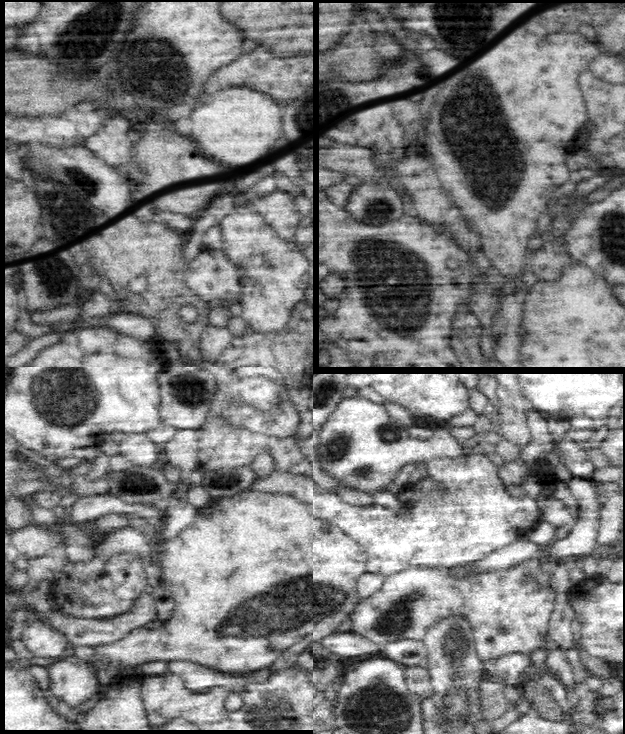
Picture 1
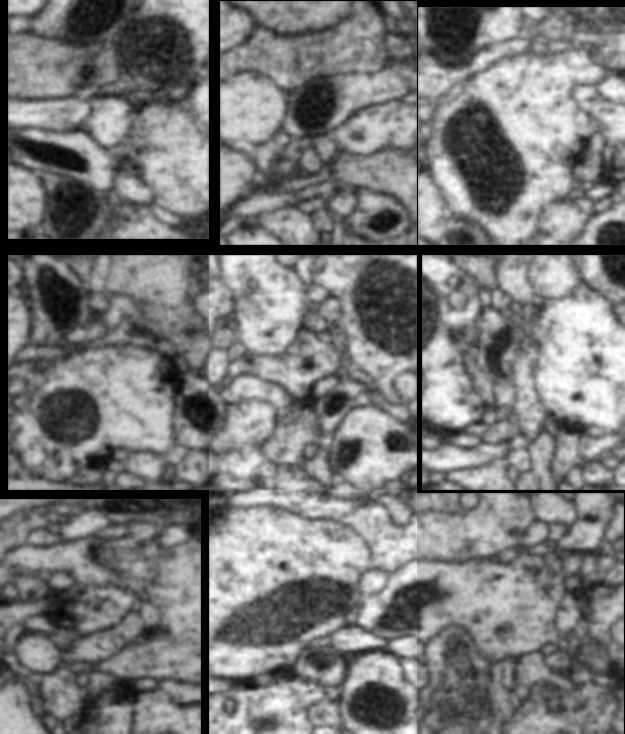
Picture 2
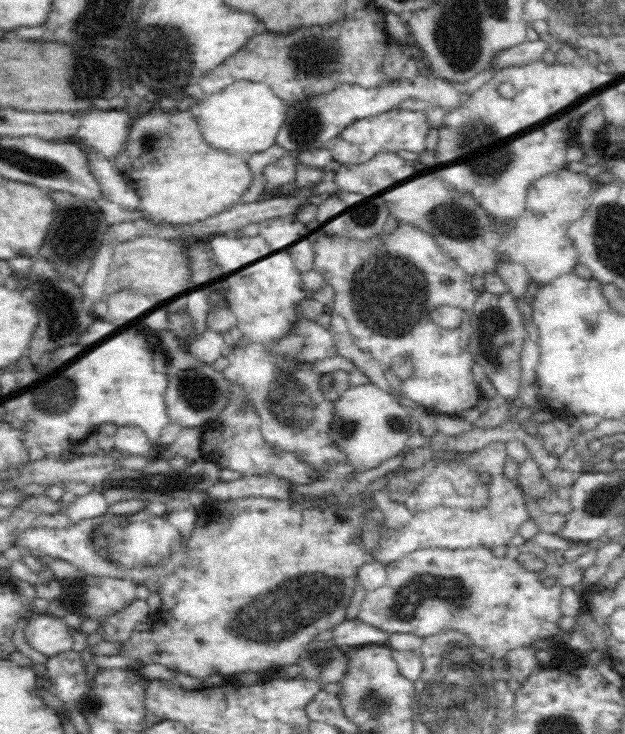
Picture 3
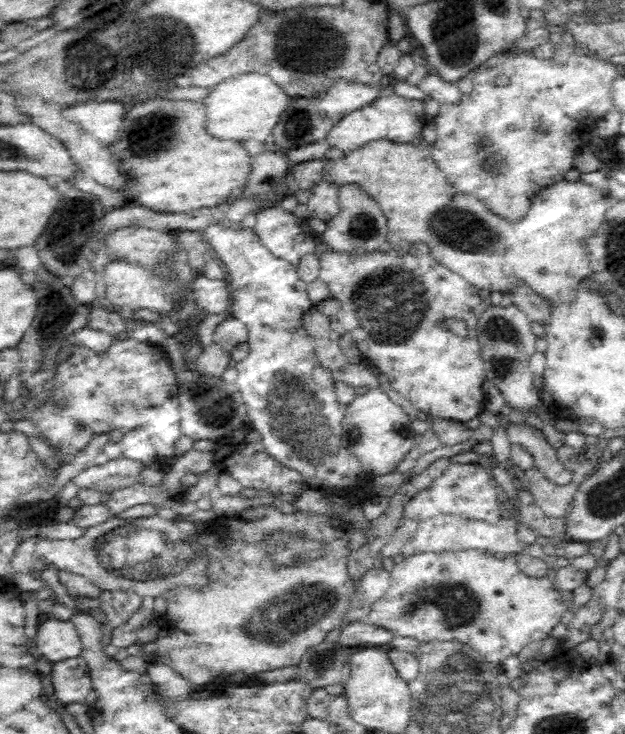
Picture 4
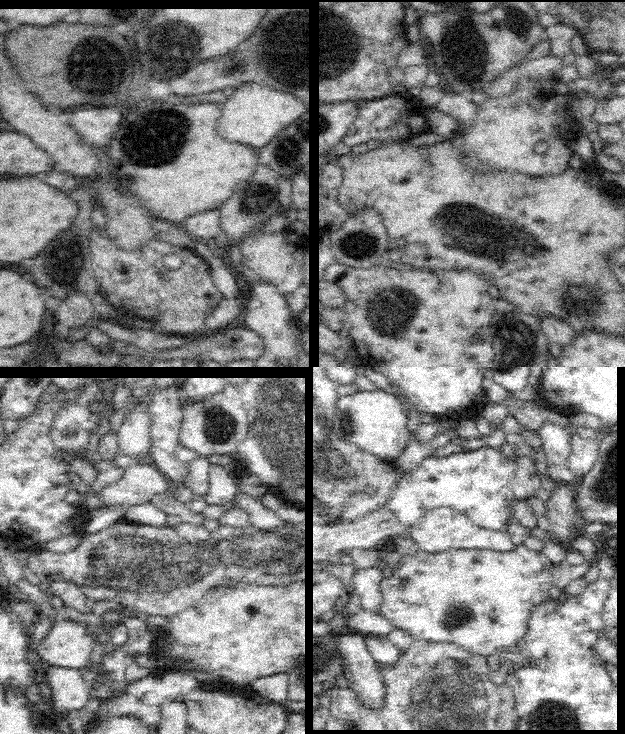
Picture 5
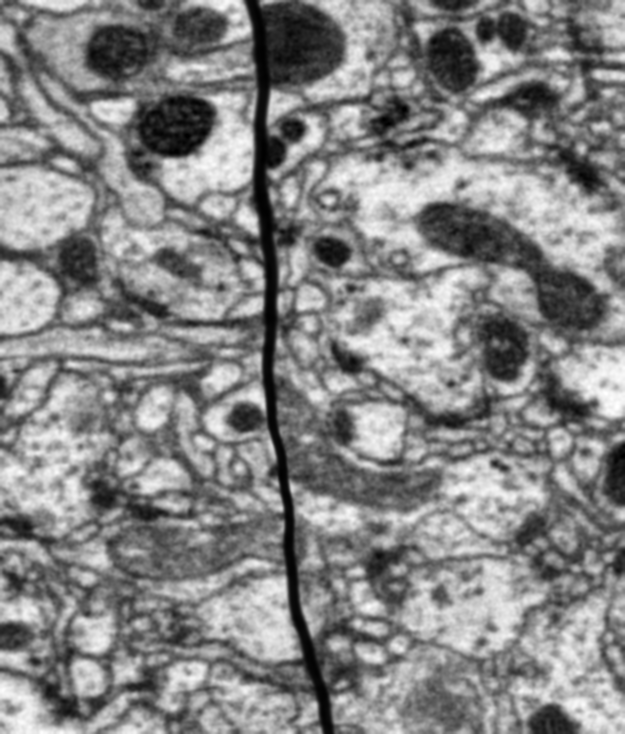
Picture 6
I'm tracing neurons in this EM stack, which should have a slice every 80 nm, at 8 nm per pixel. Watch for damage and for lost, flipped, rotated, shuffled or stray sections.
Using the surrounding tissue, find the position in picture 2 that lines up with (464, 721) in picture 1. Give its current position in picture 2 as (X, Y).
(466, 719)

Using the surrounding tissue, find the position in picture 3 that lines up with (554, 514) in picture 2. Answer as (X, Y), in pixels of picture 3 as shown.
(554, 508)

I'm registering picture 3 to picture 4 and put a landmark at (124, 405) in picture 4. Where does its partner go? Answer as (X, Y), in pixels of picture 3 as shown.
(118, 393)

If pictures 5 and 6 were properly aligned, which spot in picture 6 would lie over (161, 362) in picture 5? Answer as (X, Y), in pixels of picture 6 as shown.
(175, 353)

